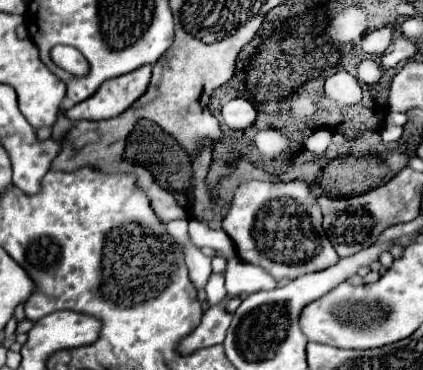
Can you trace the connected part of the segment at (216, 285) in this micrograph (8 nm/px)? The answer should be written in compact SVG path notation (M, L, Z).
M212 274L208 284L206 284L206 294L208 294L208 302L210 306L218 304L222 300L222 296L226 296L226 288L224 288L224 274Z

